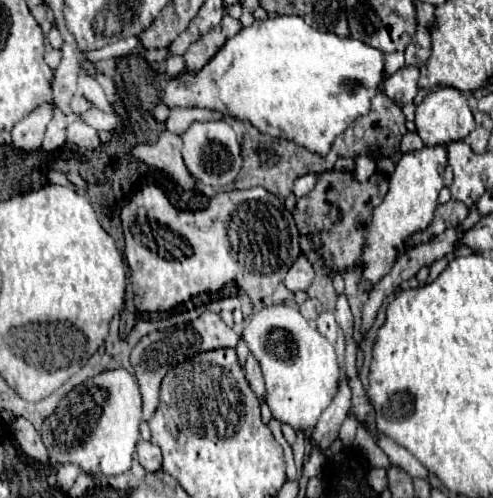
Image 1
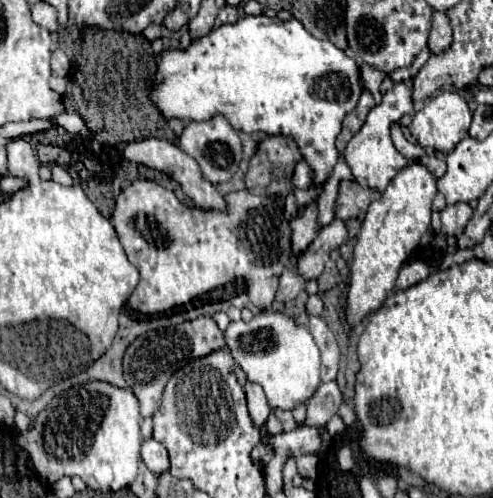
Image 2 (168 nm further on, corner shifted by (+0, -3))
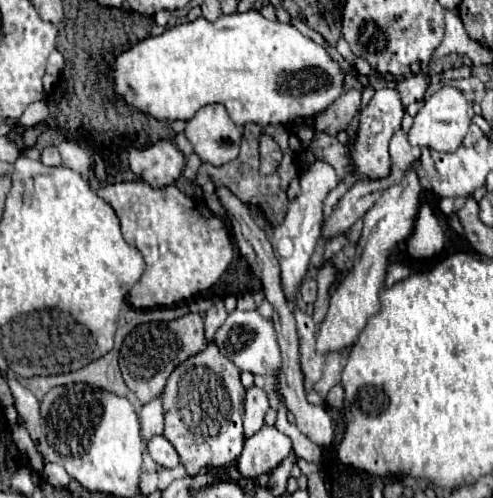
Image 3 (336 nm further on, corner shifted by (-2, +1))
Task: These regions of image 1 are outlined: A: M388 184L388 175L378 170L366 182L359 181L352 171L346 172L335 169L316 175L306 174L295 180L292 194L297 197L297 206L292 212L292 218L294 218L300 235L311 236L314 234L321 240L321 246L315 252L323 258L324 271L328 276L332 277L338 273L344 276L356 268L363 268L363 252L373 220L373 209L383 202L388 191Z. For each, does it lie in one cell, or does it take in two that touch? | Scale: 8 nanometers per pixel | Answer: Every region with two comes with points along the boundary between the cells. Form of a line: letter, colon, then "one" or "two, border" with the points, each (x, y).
A: two, border (316, 175), (311, 189), (297, 199)

